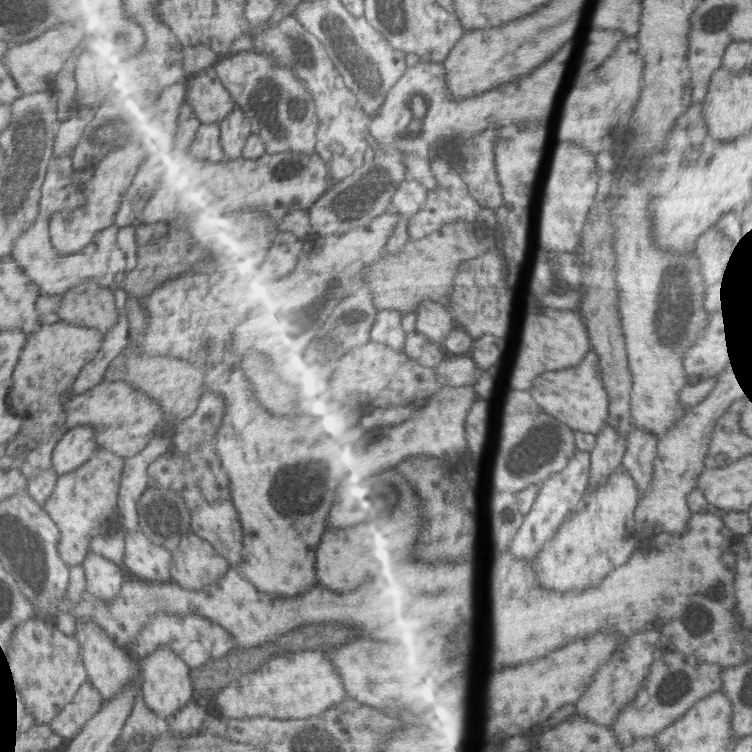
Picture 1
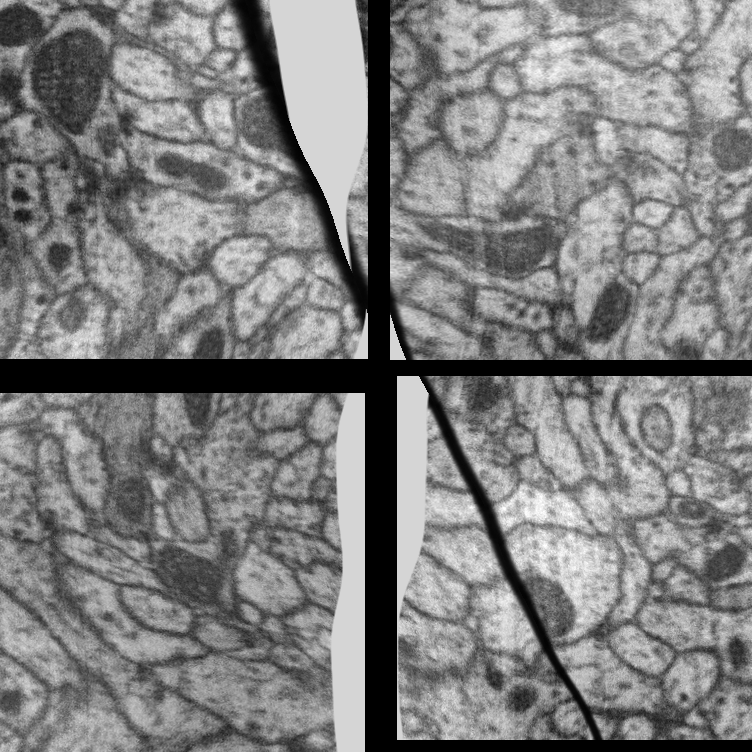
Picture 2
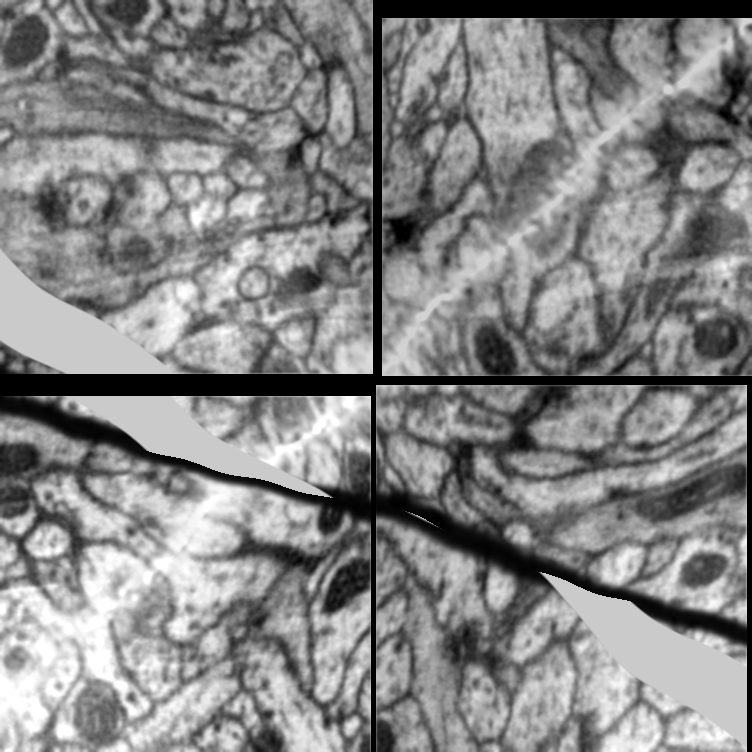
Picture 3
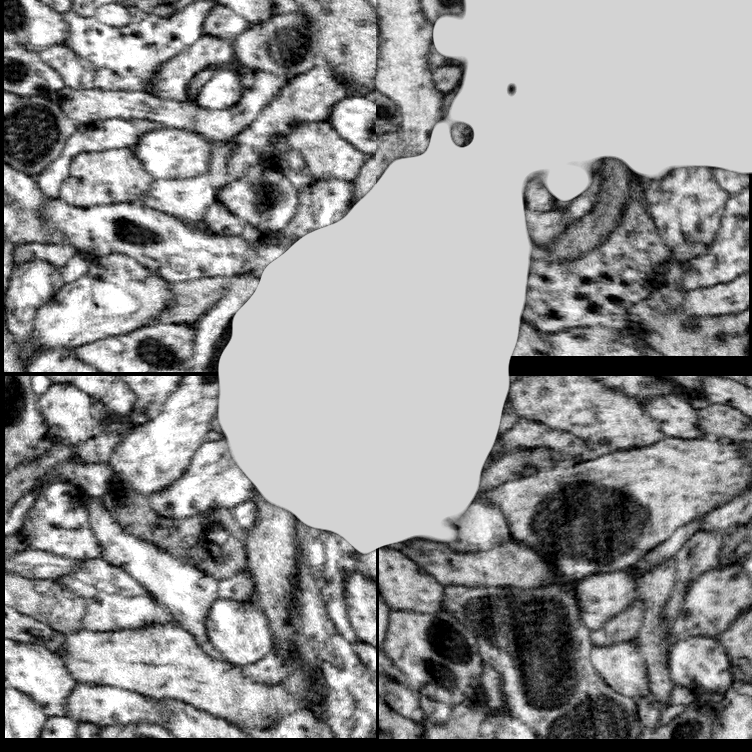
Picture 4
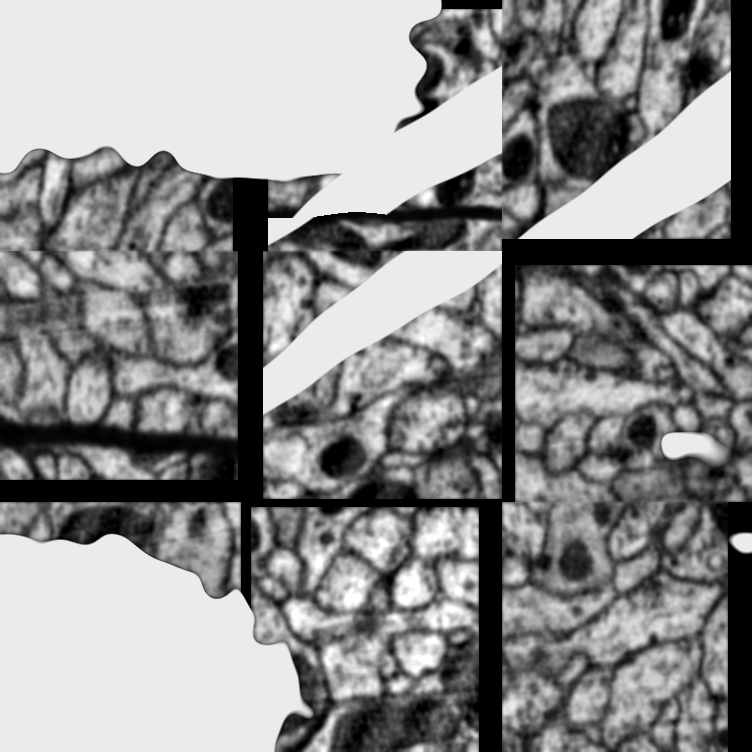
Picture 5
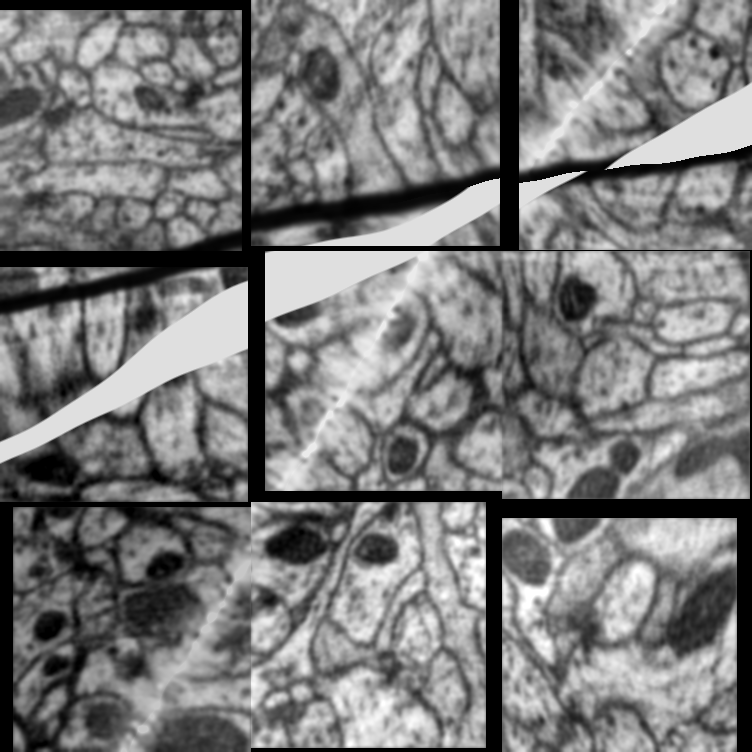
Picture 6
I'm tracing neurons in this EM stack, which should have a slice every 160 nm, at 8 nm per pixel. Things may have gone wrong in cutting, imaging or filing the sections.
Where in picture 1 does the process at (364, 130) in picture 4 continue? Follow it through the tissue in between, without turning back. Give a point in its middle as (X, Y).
(77, 446)

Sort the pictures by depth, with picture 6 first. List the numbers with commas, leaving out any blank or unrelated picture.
6, 3, 4, 5, 2, 1

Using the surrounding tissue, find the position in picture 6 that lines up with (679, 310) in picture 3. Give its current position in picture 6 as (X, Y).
(663, 296)

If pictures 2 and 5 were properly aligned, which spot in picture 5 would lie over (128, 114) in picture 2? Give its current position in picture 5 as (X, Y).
(637, 67)

